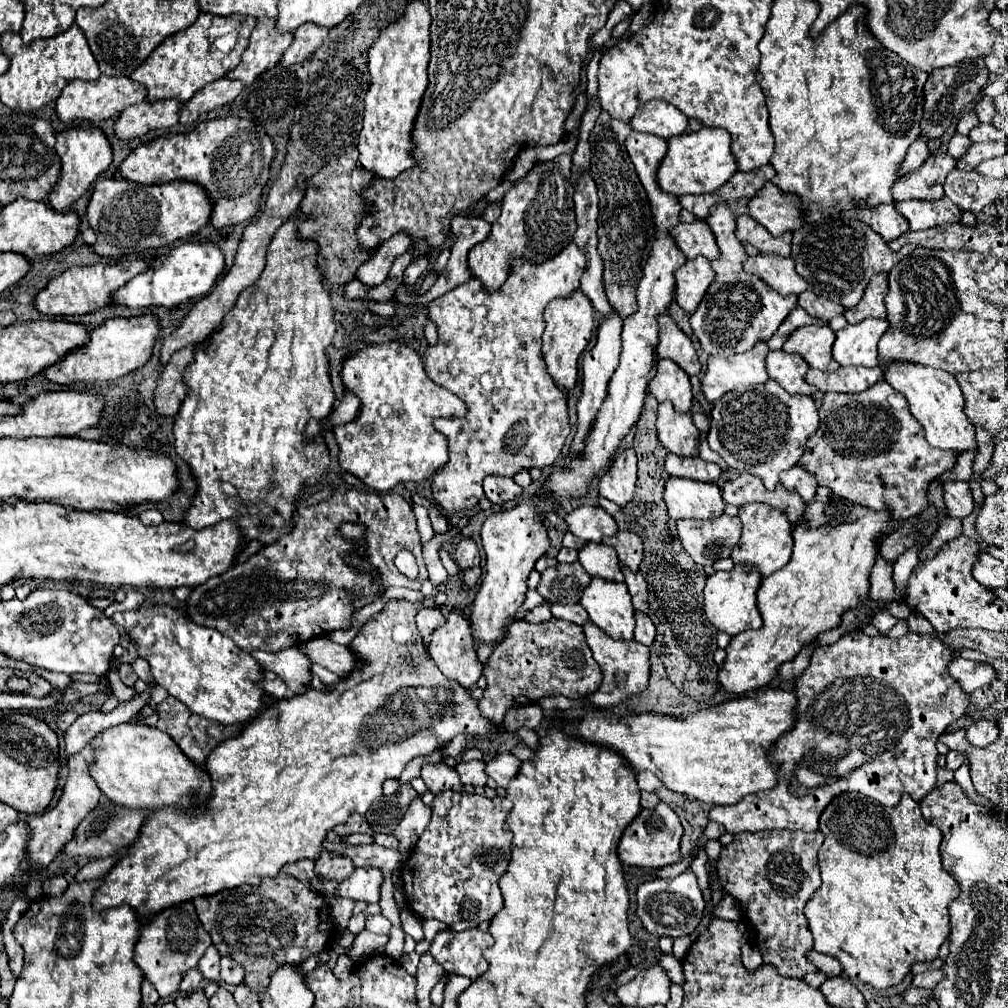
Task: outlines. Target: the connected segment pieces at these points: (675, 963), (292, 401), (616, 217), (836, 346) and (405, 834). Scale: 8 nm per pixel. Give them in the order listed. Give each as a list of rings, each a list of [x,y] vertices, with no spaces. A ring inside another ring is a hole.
[[[659,953],[657,955],[657,961],[655,961],[659,967],[663,965],[665,967],[665,973],[667,973],[667,977],[671,979],[673,983],[683,983],[683,969],[681,969],[681,963],[679,963],[679,959],[675,957],[675,955],[663,955],[663,953]]]
[[[299,211],[293,213],[289,217],[289,221],[285,221],[277,233],[273,235],[273,241],[267,249],[267,265],[259,277],[259,281],[255,285],[251,285],[249,289],[245,289],[239,299],[235,301],[233,309],[223,317],[223,325],[221,329],[217,329],[213,335],[211,335],[211,343],[209,339],[201,343],[201,347],[197,347],[197,353],[195,353],[195,363],[189,365],[189,369],[185,371],[185,381],[189,385],[189,395],[185,397],[185,401],[181,403],[181,409],[177,413],[177,419],[175,419],[175,429],[173,429],[173,435],[175,435],[175,451],[181,459],[185,459],[193,473],[195,473],[195,479],[199,483],[199,495],[195,497],[193,501],[193,507],[187,511],[185,515],[185,523],[189,523],[191,527],[195,529],[201,529],[201,527],[211,527],[223,519],[235,519],[239,525],[241,525],[241,533],[245,533],[245,541],[251,541],[251,539],[259,539],[263,545],[269,545],[273,543],[277,537],[285,535],[285,531],[289,529],[289,519],[293,517],[295,513],[295,503],[297,503],[297,493],[301,491],[301,487],[307,483],[307,485],[315,485],[325,473],[327,473],[327,467],[329,467],[329,451],[325,449],[325,455],[309,455],[307,451],[307,445],[303,443],[303,429],[307,425],[307,421],[311,417],[315,419],[323,419],[331,413],[333,409],[333,401],[335,401],[335,391],[331,387],[331,381],[329,381],[329,361],[325,357],[325,349],[331,345],[333,341],[333,335],[335,335],[335,319],[333,319],[333,305],[331,305],[331,299],[329,299],[329,293],[325,291],[325,287],[321,285],[321,275],[317,273],[317,267],[313,265],[313,257],[317,255],[317,249],[313,249],[313,245],[303,245],[301,247],[301,241],[297,241],[297,231],[293,229],[293,221],[301,217]],[[223,483],[231,483],[237,493],[233,491],[223,491]]]
[[[601,111],[589,143],[591,143],[591,177],[599,189],[599,255],[605,263],[603,285],[607,299],[613,309],[619,309],[621,317],[627,317],[637,311],[635,289],[641,279],[649,247],[653,243],[653,217],[651,207],[645,195],[645,189],[635,173],[635,167],[627,155],[625,141],[631,135],[631,125],[619,119],[609,117],[609,113]]]
[[[865,319],[857,325],[847,325],[839,329],[833,343],[833,357],[839,365],[877,365],[877,343],[883,333],[889,329],[887,321],[881,319]]]
[[[415,799],[409,805],[409,811],[401,819],[401,823],[393,831],[393,835],[399,839],[399,851],[401,853],[413,851],[417,839],[421,837],[421,833],[429,825],[429,821],[431,821],[431,809],[427,805],[423,805],[421,799]]]

